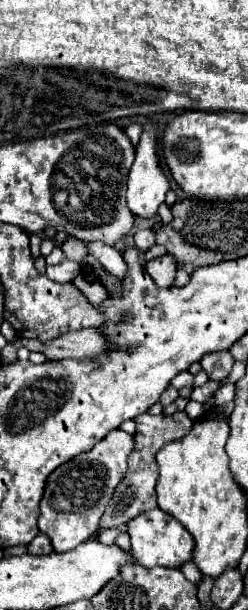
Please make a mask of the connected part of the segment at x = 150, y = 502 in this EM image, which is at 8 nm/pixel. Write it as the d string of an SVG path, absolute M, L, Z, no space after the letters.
M176 411L174 415L140 415L134 419L136 423L136 435L134 435L134 449L128 455L128 473L124 481L120 481L120 487L116 487L116 493L112 493L112 501L108 503L108 509L104 509L104 517L100 519L100 529L96 531L96 537L102 529L120 527L132 517L136 517L142 511L148 511L156 507L156 479L158 479L158 465L156 465L156 453L172 439L180 439L190 433L194 421L188 419L184 411Z

